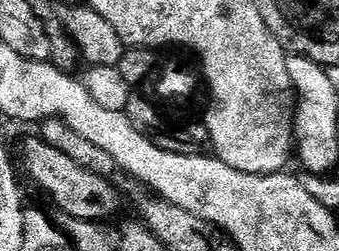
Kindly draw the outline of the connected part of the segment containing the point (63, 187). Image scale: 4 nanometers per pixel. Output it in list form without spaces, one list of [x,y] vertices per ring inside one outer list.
[[[36,134],[24,144],[24,172],[32,179],[34,187],[41,188],[61,208],[64,216],[72,216],[75,220],[104,222],[107,216],[115,214],[120,204],[120,196],[109,177],[80,168],[74,158],[66,158],[62,150],[54,150],[54,146]]]

